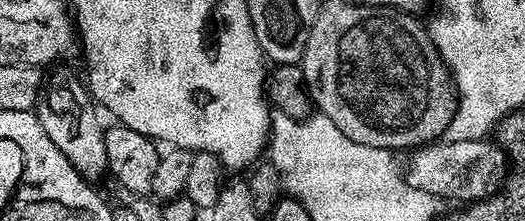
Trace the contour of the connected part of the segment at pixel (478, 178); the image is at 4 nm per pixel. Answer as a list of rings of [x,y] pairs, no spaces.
[[[440,140],[435,144],[427,144],[413,151],[414,159],[408,162],[408,181],[415,190],[423,190],[433,194],[439,200],[451,198],[454,204],[469,204],[479,202],[482,198],[488,198],[497,194],[502,189],[503,182],[508,177],[508,159],[501,146],[494,140]]]

